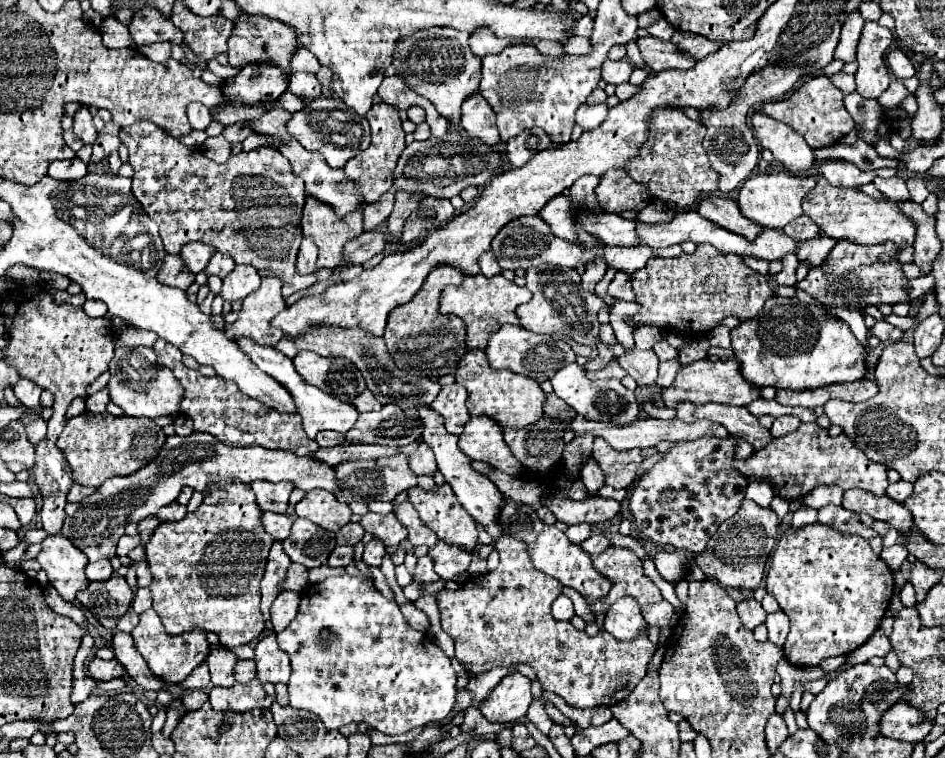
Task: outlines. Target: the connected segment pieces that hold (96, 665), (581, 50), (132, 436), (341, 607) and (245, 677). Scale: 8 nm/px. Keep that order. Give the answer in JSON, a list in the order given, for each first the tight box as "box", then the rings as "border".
[{"box":[88,657,124,681],"border":[[[94,657],[88,663],[88,675],[98,679],[98,681],[108,681],[108,679],[114,679],[114,677],[122,677],[124,675],[124,667],[116,659],[102,661],[102,659]]]},{"box":[562,37,590,55],"border":[[[570,37],[570,41],[562,43],[564,53],[574,53],[574,55],[584,55],[590,51],[590,41],[584,37]]]},{"box":[56,411,166,489],"border":[[[90,411],[72,417],[56,441],[56,445],[64,451],[68,463],[72,465],[74,483],[94,489],[98,489],[110,477],[124,477],[136,473],[154,457],[158,457],[164,443],[166,433],[154,423],[154,419],[130,415],[114,417],[110,413]]]},{"box":[278,575,456,735],"border":[[[350,575],[328,577],[322,583],[308,585],[302,591],[302,601],[300,601],[300,609],[298,609],[296,619],[282,633],[278,633],[278,643],[290,655],[290,663],[292,663],[292,675],[290,675],[290,681],[288,681],[290,705],[294,709],[306,709],[306,711],[318,715],[320,721],[326,725],[326,729],[340,729],[346,723],[352,723],[352,721],[360,723],[362,721],[362,723],[378,729],[380,733],[402,735],[402,733],[412,731],[414,727],[422,727],[422,725],[426,725],[430,721],[444,719],[454,709],[454,703],[456,703],[456,699],[454,699],[454,695],[456,695],[456,673],[454,673],[454,669],[450,665],[448,655],[426,633],[416,631],[406,623],[406,619],[400,613],[400,605],[396,601],[390,601],[390,599],[382,597],[380,591],[376,591],[374,587],[362,583],[362,579],[358,579],[358,577],[350,577]]]},{"box":[234,661,256,683],"border":[[[238,661],[238,665],[234,667],[234,675],[238,683],[248,683],[256,677],[256,665],[254,661]]]}]

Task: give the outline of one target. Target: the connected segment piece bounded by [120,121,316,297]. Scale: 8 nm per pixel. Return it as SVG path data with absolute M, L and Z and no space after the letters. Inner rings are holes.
M142 121L138 125L132 125L130 129L122 129L120 141L126 145L130 153L128 163L134 167L132 193L144 207L148 217L158 223L166 253L176 255L182 245L190 241L202 241L214 247L218 253L232 257L236 265L252 265L254 269L258 269L260 277L278 277L282 281L284 297L290 297L316 283L314 275L298 275L294 267L296 253L302 243L300 213L306 191L302 179L292 173L288 159L282 157L278 149L258 147L252 151L240 151L226 163L218 165L200 149L186 147L180 139L170 137L150 121Z

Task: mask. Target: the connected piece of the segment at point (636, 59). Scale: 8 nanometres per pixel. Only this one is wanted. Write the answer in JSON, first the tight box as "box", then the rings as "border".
{"box":[626,41,646,69],"border":[[[634,41],[626,43],[626,49],[628,49],[628,61],[634,63],[634,67],[642,67],[642,69],[646,69],[646,61],[642,59],[642,55],[640,55],[638,47],[634,45]]]}

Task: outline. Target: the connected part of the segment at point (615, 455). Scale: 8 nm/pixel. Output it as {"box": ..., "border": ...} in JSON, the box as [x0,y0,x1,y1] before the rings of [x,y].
{"box":[592,437,644,489],"border":[[[600,437],[594,439],[592,457],[598,461],[598,465],[604,473],[604,483],[614,489],[630,487],[636,479],[636,473],[638,473],[642,461],[644,461],[640,449],[614,451]]]}

